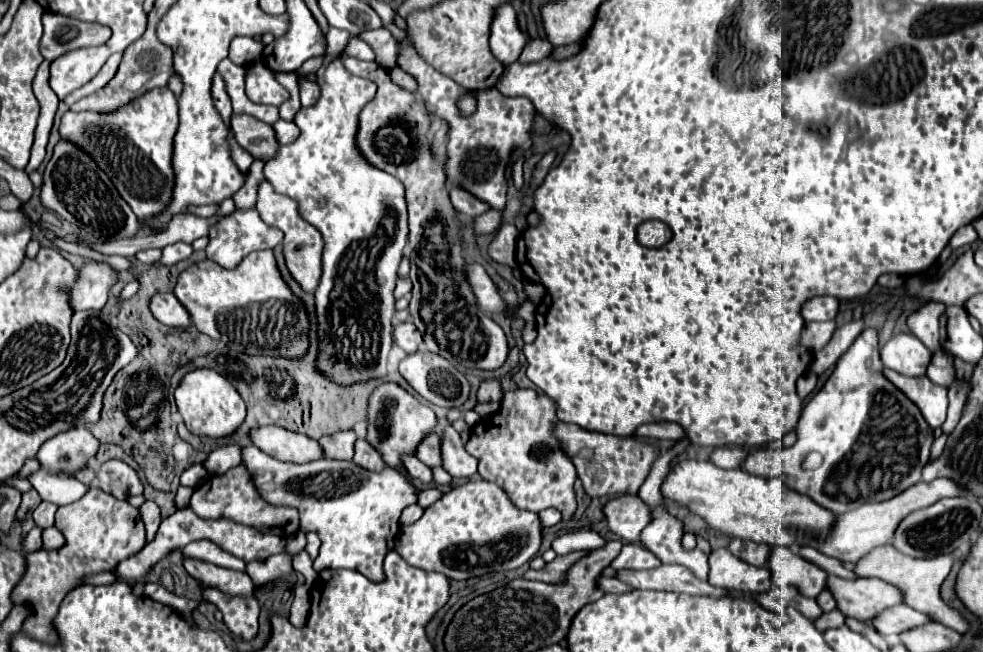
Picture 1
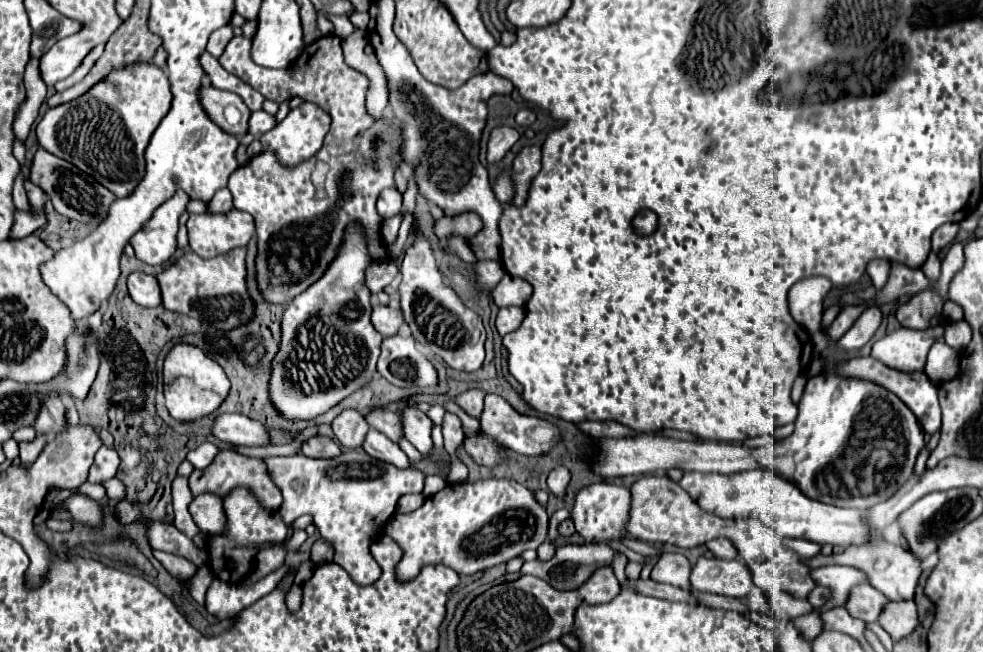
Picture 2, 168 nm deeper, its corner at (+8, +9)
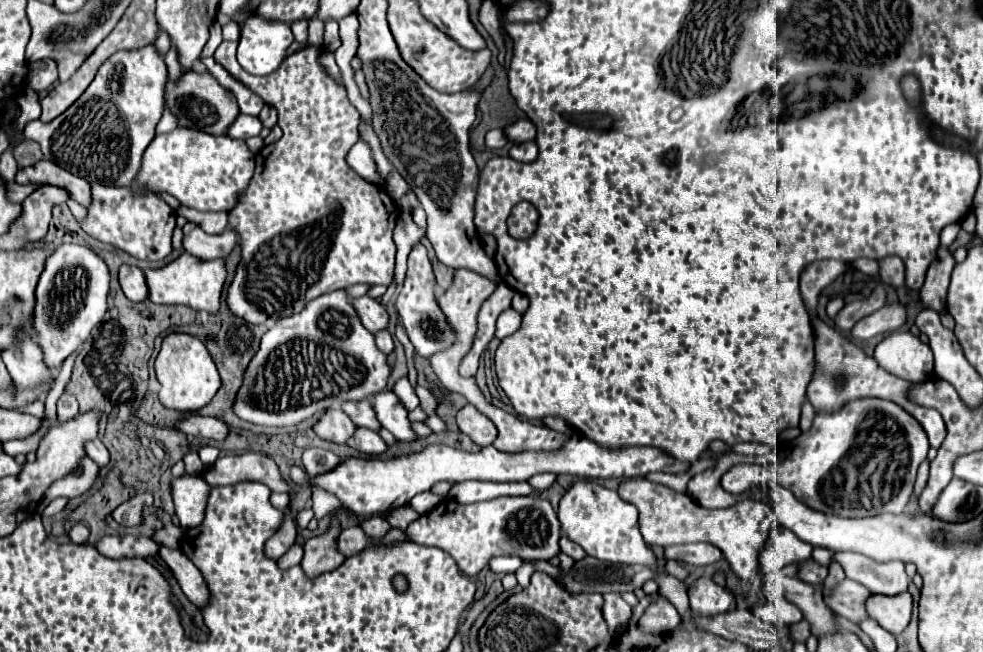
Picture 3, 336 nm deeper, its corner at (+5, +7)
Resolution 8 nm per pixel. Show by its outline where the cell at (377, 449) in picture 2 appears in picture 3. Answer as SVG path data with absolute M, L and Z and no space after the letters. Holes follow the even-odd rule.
M355 428L355 434L347 440L349 448L355 448L363 454L381 454L387 450L387 444L383 442L383 438L367 428Z

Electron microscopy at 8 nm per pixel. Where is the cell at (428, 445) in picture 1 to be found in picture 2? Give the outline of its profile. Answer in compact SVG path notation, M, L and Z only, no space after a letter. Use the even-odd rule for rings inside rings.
M384 408L384 410L370 410L366 416L368 424L374 426L378 432L386 434L392 442L400 442L404 438L404 426L400 420L400 414L394 408Z

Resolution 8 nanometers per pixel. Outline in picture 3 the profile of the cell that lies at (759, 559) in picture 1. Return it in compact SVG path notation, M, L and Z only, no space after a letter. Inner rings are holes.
M681 544L681 546L667 546L665 548L665 558L667 560L677 560L683 564L691 564L691 566L707 566L707 564L715 564L723 558L721 550L711 546L711 544Z

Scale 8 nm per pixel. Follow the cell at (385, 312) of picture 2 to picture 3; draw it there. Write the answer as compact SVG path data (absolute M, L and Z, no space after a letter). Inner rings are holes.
M361 296L361 298L353 298L351 300L361 324L369 330L369 332L375 332L375 330L385 330L387 328L387 322L389 322L389 316L387 316L387 310L373 298L369 296Z

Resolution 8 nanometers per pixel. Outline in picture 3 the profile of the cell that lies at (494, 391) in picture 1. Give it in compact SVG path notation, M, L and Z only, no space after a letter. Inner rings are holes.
M467 404L457 412L457 426L481 448L491 446L497 438L495 424L485 414L481 414L473 404Z

